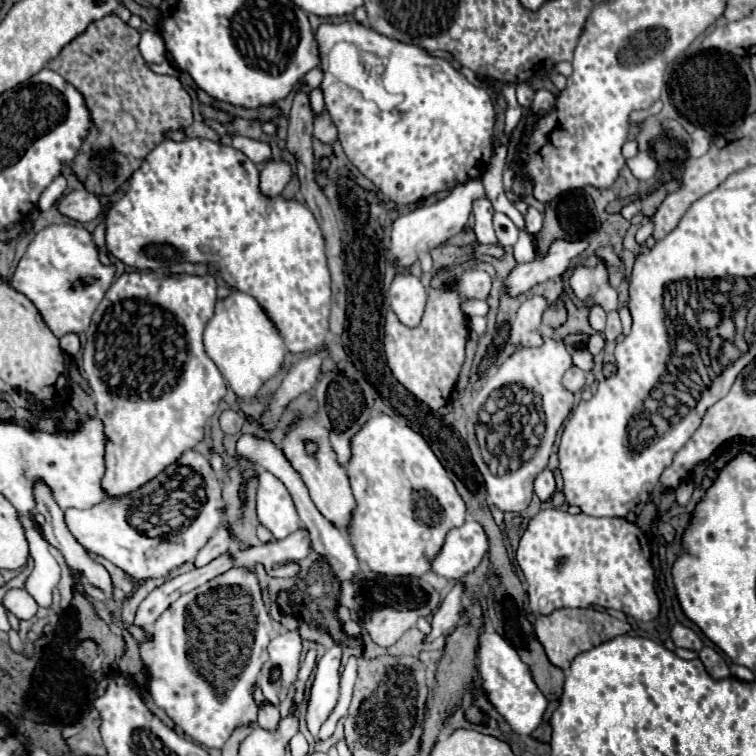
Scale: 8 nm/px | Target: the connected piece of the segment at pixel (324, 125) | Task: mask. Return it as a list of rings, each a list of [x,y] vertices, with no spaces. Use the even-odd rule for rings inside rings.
[[[326,110],[320,112],[320,114],[316,116],[316,120],[314,120],[314,136],[320,138],[320,140],[326,142],[326,144],[332,144],[332,142],[336,140],[336,136],[338,136],[336,126],[332,124],[330,114],[326,112]]]

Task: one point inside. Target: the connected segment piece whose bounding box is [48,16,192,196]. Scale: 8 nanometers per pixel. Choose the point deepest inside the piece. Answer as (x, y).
(105, 64)

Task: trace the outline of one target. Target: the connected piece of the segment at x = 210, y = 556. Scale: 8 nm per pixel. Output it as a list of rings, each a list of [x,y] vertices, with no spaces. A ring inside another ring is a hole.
[[[218,528],[216,534],[208,540],[208,544],[206,544],[206,546],[198,552],[198,556],[194,558],[194,566],[196,566],[196,568],[206,566],[206,564],[212,562],[214,558],[218,558],[218,556],[222,556],[224,552],[228,552],[228,548],[230,548],[230,536],[228,536],[228,532],[226,532],[224,528]]]

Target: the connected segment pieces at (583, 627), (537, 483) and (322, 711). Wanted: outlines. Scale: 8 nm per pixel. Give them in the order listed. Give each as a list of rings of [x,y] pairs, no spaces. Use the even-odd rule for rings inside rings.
[[[558,608],[546,616],[538,614],[536,622],[534,622],[534,630],[536,630],[536,636],[542,642],[550,662],[562,670],[568,670],[570,662],[578,654],[582,654],[582,652],[586,652],[586,650],[590,650],[590,648],[594,648],[614,636],[628,634],[630,624],[616,620],[606,612],[592,610],[592,608]]]
[[[548,468],[542,470],[542,472],[536,476],[536,480],[534,480],[534,492],[538,494],[538,498],[540,498],[542,502],[546,502],[546,500],[552,498],[554,488],[556,488],[554,474],[552,474]]]
[[[334,644],[316,664],[316,676],[310,688],[306,726],[312,736],[318,736],[320,726],[332,714],[338,702],[338,684],[340,684],[340,646]]]

